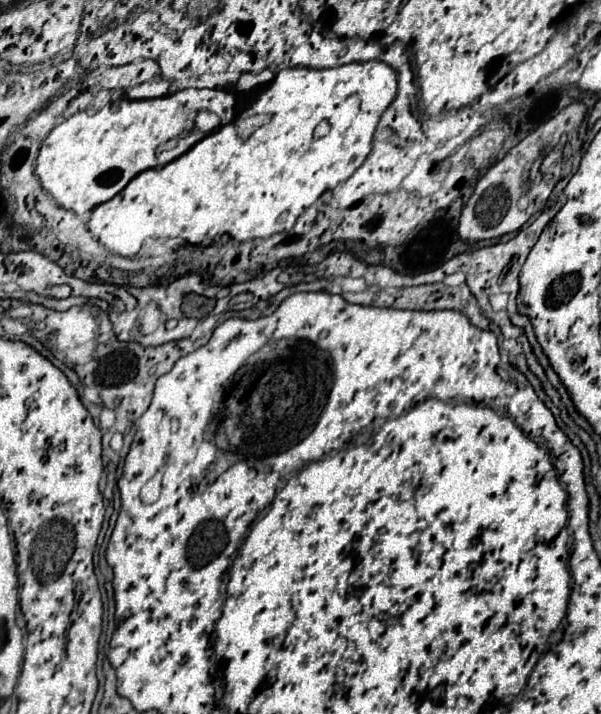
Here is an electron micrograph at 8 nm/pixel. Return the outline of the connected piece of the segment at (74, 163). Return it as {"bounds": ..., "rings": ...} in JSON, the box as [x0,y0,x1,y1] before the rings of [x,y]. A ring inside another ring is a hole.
{"bounds":[35,68,273,214],"rings":[[[267,68],[261,74],[243,74],[233,88],[217,88],[217,90],[195,90],[195,88],[191,88],[191,90],[179,90],[175,94],[169,94],[163,98],[153,98],[153,100],[121,98],[117,102],[103,106],[95,114],[77,112],[75,116],[57,124],[49,132],[49,136],[45,138],[45,142],[41,144],[41,150],[39,150],[39,156],[35,162],[35,174],[39,176],[43,190],[51,194],[51,198],[55,200],[57,206],[61,206],[65,210],[73,210],[75,214],[85,214],[85,212],[93,210],[97,204],[103,204],[103,202],[111,200],[115,194],[119,194],[129,184],[129,180],[133,180],[139,172],[165,166],[171,160],[179,158],[183,152],[187,152],[195,142],[199,142],[201,136],[197,136],[197,134],[183,136],[183,140],[179,140],[175,148],[165,150],[159,156],[155,154],[159,144],[165,144],[167,140],[171,140],[183,132],[193,132],[195,116],[199,110],[215,112],[221,118],[221,124],[225,126],[225,124],[233,122],[233,118],[235,118],[235,108],[237,108],[239,96],[249,94],[249,92],[257,90],[259,86],[269,84],[271,80],[273,80],[273,72]]]}

